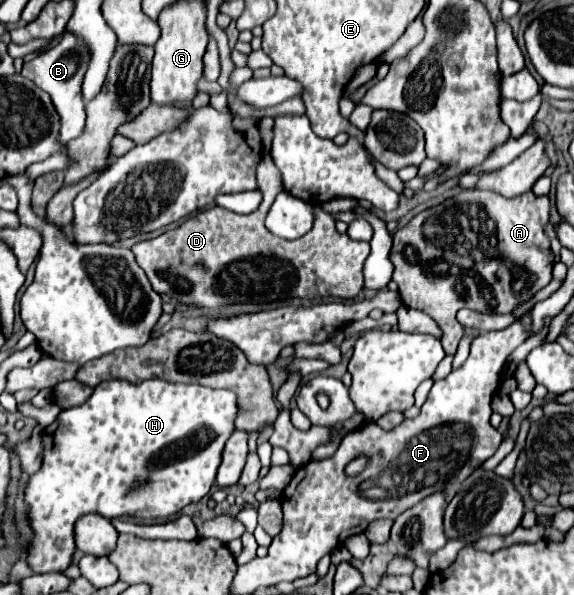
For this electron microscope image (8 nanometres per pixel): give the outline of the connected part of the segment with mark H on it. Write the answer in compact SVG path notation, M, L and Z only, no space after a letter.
M106 380L102 384L98 384L92 392L92 396L74 408L66 408L58 414L56 424L52 426L54 430L44 430L46 440L50 440L48 452L44 454L44 464L40 468L40 472L36 472L26 486L26 502L30 504L28 514L30 514L30 522L34 528L34 538L32 538L32 546L30 546L30 554L28 554L28 564L34 572L38 574L46 574L46 572L60 572L64 568L70 566L72 562L72 554L74 554L74 524L78 518L86 516L86 514L100 514L104 518L118 518L118 516L136 516L136 518L160 518L160 516L170 516L180 512L184 506L198 502L200 498L204 498L214 480L216 480L216 472L218 466L222 462L222 452L224 446L228 442L228 438L236 432L236 416L238 416L238 404L236 404L236 394L228 392L228 390L214 390L214 388L204 388L200 384L172 384L166 380L144 380L140 384L132 384L128 380Z

